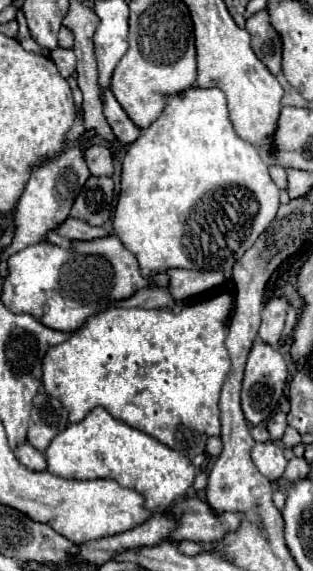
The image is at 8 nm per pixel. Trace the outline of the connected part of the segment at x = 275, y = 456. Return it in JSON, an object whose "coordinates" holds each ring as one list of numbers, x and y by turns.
{"coordinates":[[255,443,251,457,257,469,269,479,277,481,287,467,287,459,283,457,283,447,279,443]]}

